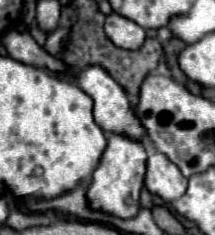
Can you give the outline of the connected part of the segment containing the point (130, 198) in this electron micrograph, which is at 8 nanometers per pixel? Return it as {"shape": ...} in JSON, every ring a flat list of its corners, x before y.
{"shape":[[112,134,108,138,108,146,102,154,98,168,92,174,90,186,86,190,86,200,92,210,106,212,116,218,134,218,140,210,140,186,144,188,144,172,146,172,146,148,142,142,126,140,124,136]]}

